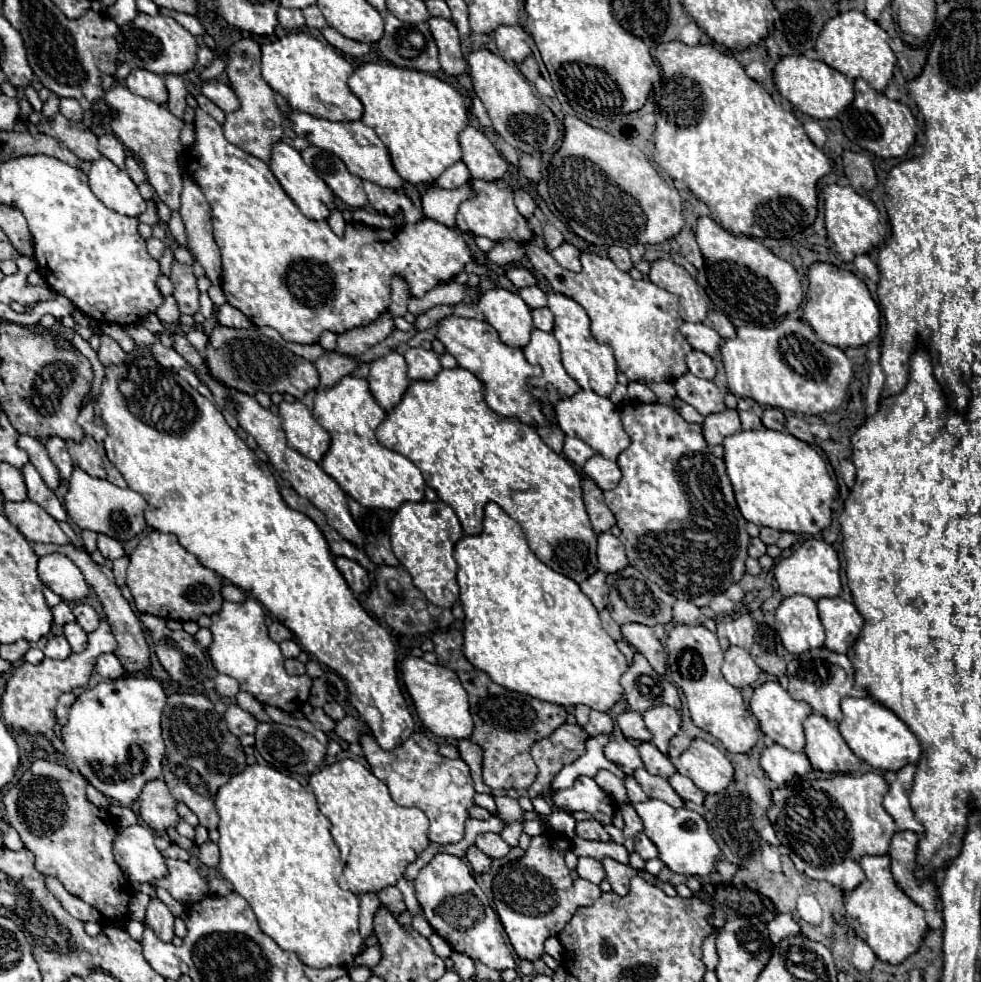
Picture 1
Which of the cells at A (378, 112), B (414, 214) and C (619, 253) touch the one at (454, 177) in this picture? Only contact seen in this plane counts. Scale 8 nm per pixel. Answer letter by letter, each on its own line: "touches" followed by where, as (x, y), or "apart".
A: touches (447, 168)
B: apart
C: apart

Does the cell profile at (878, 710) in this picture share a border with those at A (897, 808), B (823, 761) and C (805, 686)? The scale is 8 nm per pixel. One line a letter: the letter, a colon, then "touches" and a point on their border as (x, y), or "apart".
A: touches (905, 766)
B: touches (847, 744)
C: touches (846, 697)

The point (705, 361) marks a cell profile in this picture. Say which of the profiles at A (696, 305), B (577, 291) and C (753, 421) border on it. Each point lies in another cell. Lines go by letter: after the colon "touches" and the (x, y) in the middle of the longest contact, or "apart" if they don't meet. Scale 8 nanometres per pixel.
A: apart
B: touches (686, 361)
C: apart

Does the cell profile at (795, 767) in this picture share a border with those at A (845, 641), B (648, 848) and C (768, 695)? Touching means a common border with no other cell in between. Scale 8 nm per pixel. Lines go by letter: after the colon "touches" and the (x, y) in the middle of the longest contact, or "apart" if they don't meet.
A: apart
B: apart
C: touches (786, 747)

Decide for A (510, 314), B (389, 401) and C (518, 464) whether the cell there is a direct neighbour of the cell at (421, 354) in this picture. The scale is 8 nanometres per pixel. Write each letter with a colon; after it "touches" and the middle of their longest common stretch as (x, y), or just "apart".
A: apart
B: touches (407, 368)
C: touches (428, 380)

